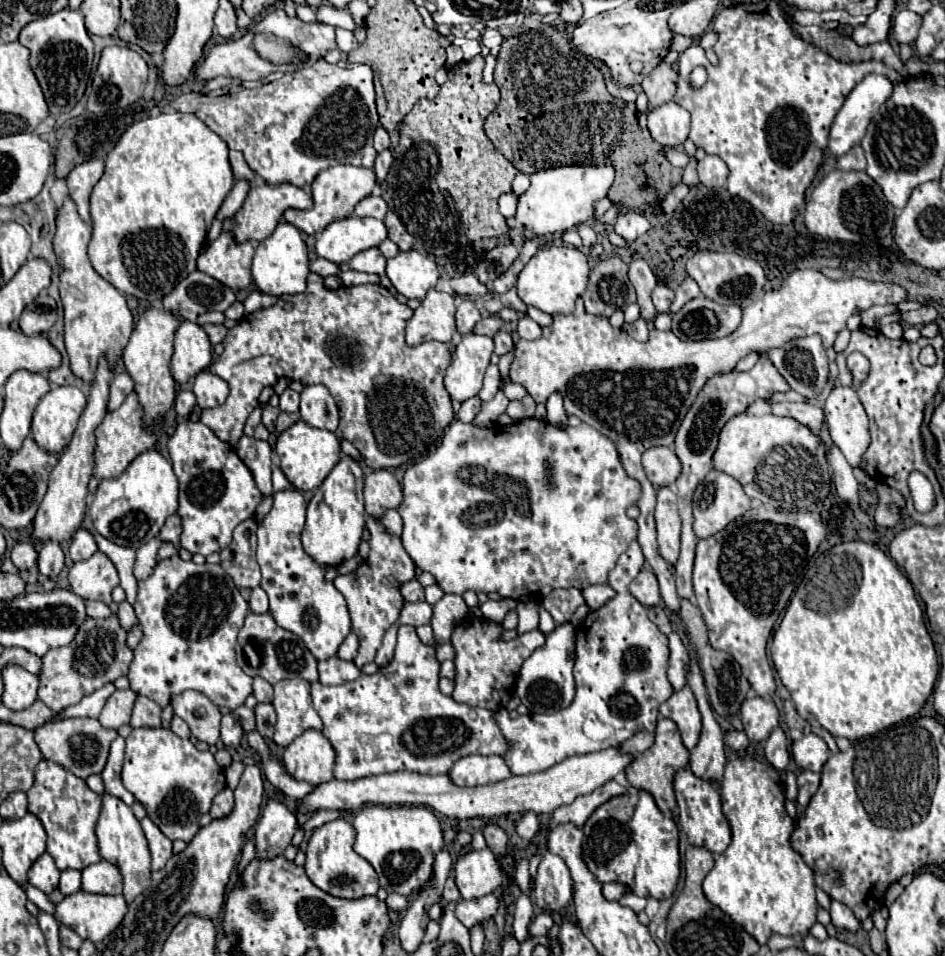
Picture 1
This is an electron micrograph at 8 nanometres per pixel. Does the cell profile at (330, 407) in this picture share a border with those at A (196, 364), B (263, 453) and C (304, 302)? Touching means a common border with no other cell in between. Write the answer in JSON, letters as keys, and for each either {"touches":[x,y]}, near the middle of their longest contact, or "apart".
{"A":"apart","B":"apart","C":{"touches":[333,400]}}

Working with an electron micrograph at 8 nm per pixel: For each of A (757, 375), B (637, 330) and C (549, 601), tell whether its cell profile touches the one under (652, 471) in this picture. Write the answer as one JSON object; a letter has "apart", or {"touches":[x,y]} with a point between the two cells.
{"A":{"touches":[679,462]},"B":"apart","C":"apart"}

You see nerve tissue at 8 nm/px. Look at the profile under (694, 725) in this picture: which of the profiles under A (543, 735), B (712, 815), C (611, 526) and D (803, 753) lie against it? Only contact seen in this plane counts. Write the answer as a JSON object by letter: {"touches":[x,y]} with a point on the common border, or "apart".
{"A":{"touches":[663,702]},"B":"apart","C":"apart","D":"apart"}

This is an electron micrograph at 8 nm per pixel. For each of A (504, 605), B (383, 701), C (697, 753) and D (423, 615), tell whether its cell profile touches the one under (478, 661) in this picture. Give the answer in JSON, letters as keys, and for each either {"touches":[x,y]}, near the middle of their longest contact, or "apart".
{"A":{"touches":[491,620]},"B":{"touches":[471,706]},"C":"apart","D":"apart"}

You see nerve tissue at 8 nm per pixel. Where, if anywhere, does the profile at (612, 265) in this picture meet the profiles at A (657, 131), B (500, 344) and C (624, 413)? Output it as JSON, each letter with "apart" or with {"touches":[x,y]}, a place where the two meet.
{"A":"apart","B":"apart","C":{"touches":[591,312]}}

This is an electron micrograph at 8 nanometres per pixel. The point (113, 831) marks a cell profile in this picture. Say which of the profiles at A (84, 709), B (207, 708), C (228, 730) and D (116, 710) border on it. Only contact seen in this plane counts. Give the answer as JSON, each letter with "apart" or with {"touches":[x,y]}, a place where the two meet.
{"A":"apart","B":"apart","C":"apart","D":"apart"}

